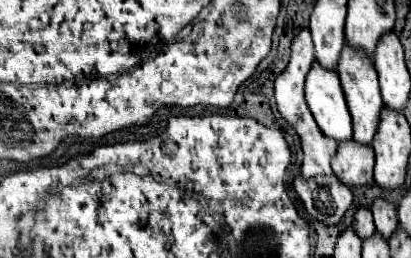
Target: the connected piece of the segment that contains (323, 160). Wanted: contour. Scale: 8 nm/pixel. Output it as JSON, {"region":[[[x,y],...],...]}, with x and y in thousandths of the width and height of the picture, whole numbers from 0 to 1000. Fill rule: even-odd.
{"region":[[[737,105],[727,120],[727,136],[713,151],[708,167],[708,229],[693,260],[693,275],[684,291],[674,291],[669,306],[669,384],[674,384],[674,422],[684,438],[684,453],[723,508],[727,547],[732,547],[732,578],[737,578],[737,640],[732,640],[732,671],[737,686],[766,686],[766,678],[805,678],[805,616],[815,601],[820,554],[810,554],[810,539],[791,539],[791,523],[781,523],[781,500],[771,492],[742,376],[737,376],[737,329],[742,329],[742,298],[757,267],[766,213],[762,213],[762,159],[757,159],[757,128],[752,105]]]}

